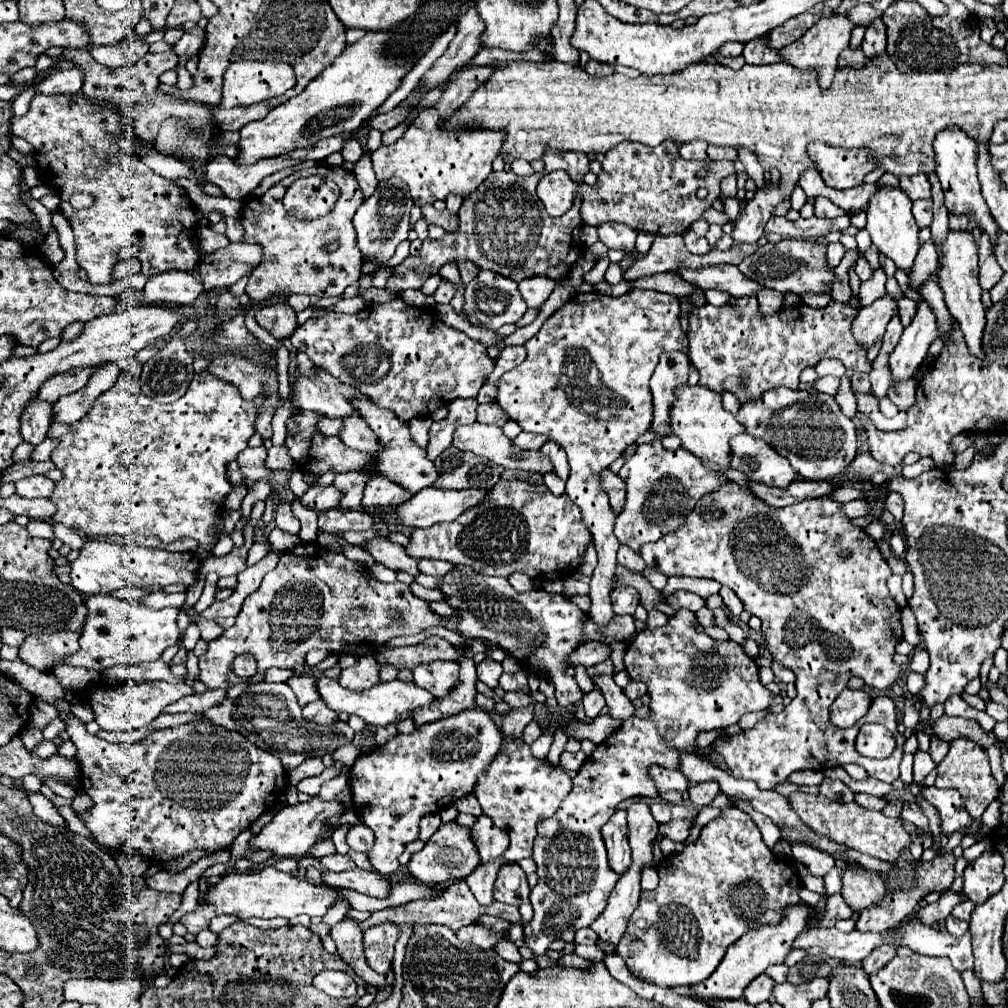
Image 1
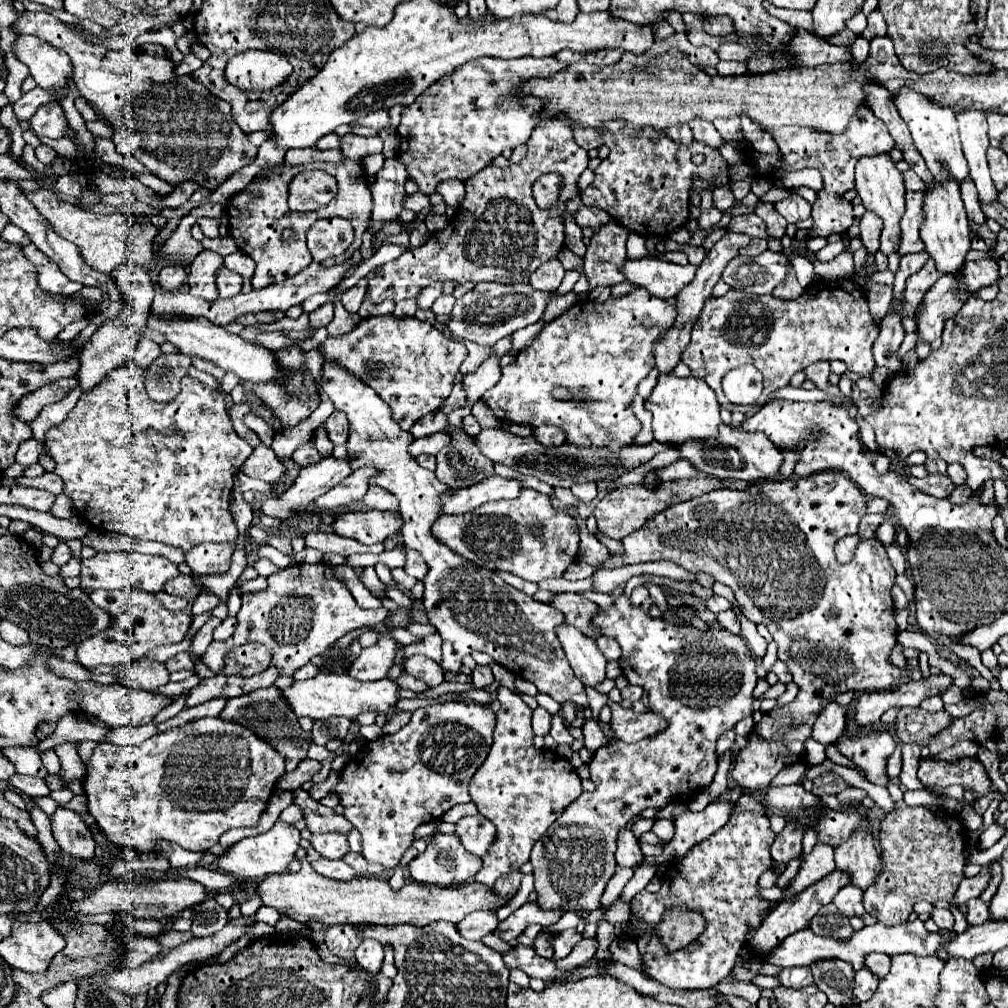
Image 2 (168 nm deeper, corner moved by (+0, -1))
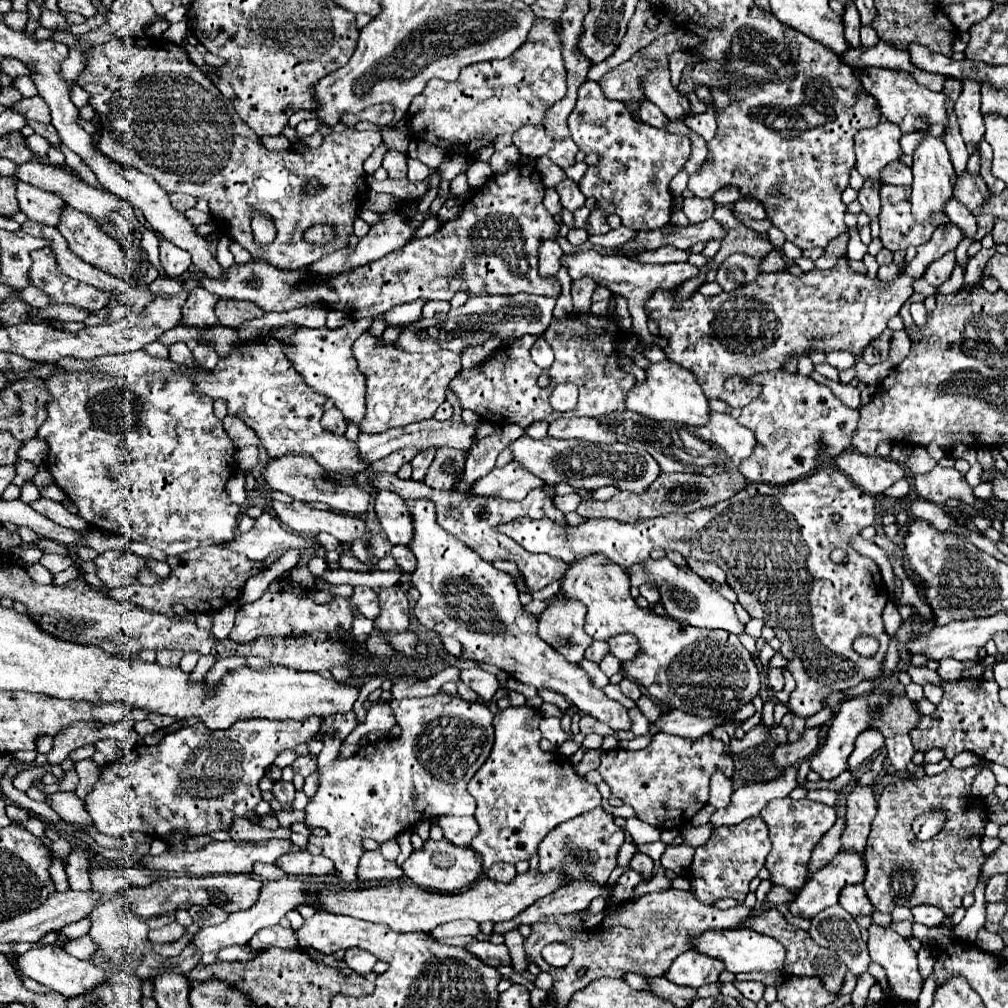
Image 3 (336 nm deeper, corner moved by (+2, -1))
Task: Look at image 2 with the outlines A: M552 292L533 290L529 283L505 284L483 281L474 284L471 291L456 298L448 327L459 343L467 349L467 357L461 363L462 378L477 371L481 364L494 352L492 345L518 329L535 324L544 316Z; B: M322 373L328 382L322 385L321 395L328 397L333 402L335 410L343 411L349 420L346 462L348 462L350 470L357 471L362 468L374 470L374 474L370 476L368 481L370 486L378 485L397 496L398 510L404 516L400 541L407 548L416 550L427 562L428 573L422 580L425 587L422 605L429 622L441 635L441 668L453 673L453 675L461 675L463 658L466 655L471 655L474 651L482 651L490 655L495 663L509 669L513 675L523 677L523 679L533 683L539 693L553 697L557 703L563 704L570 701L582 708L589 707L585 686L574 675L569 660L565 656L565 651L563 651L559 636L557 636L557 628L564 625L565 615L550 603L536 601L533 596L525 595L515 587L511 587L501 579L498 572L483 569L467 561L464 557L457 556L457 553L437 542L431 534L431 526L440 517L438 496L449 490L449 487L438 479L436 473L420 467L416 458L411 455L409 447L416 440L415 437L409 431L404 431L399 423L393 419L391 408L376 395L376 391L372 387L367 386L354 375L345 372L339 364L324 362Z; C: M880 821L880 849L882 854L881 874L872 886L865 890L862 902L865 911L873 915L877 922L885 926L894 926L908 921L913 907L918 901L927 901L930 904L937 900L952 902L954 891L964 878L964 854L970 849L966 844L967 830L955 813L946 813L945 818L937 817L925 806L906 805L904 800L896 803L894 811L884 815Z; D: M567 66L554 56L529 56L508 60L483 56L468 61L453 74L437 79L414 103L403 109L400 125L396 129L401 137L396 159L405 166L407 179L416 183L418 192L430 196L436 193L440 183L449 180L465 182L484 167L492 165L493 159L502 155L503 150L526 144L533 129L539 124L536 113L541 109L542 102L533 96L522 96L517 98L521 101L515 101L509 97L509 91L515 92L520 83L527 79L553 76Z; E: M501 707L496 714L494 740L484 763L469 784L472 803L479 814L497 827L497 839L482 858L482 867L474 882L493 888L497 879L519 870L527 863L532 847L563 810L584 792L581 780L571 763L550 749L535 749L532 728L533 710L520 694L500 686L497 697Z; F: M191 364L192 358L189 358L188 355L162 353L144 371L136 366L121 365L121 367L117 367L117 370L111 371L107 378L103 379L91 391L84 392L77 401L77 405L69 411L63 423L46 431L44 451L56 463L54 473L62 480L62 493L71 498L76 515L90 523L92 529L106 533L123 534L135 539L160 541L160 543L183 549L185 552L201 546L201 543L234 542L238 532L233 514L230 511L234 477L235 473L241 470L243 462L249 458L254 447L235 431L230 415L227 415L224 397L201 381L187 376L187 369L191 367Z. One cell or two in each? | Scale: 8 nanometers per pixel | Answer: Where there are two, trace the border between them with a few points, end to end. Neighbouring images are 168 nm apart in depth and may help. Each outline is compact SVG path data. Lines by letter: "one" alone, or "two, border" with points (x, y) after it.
A: two, border (457, 339), (459, 337), (464, 338), (478, 344), (491, 346)
B: one
C: one
D: one
E: one
F: two, border (143, 371), (145, 393), (157, 402), (172, 401), (179, 393), (180, 383), (186, 375)

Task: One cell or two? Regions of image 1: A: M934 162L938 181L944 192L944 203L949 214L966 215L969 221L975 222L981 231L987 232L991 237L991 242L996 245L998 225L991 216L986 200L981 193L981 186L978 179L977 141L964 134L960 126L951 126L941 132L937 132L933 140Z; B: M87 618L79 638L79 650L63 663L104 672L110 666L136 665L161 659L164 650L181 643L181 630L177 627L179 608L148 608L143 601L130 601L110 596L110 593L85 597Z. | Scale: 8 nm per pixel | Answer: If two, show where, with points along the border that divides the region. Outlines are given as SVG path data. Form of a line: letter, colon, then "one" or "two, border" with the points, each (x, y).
A: one
B: one

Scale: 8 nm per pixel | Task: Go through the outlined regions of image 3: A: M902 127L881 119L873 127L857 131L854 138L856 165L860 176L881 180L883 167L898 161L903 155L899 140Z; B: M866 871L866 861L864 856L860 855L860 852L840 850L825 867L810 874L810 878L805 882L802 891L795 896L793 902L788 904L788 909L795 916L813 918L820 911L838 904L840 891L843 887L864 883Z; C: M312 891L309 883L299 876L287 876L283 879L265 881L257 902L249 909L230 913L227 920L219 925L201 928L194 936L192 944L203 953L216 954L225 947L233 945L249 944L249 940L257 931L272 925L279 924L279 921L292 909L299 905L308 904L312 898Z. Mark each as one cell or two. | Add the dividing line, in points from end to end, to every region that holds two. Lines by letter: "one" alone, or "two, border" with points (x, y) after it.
A: one
B: one
C: one

